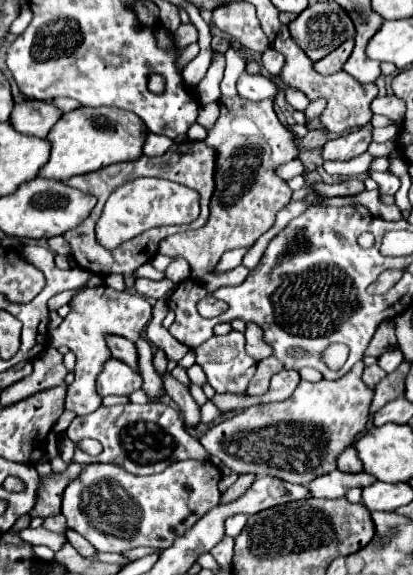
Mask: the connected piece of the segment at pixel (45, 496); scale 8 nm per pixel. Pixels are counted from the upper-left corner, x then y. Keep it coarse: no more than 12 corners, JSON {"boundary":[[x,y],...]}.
{"boundary":[[81,464],[41,476],[31,518],[57,516],[65,486],[81,474]]}

